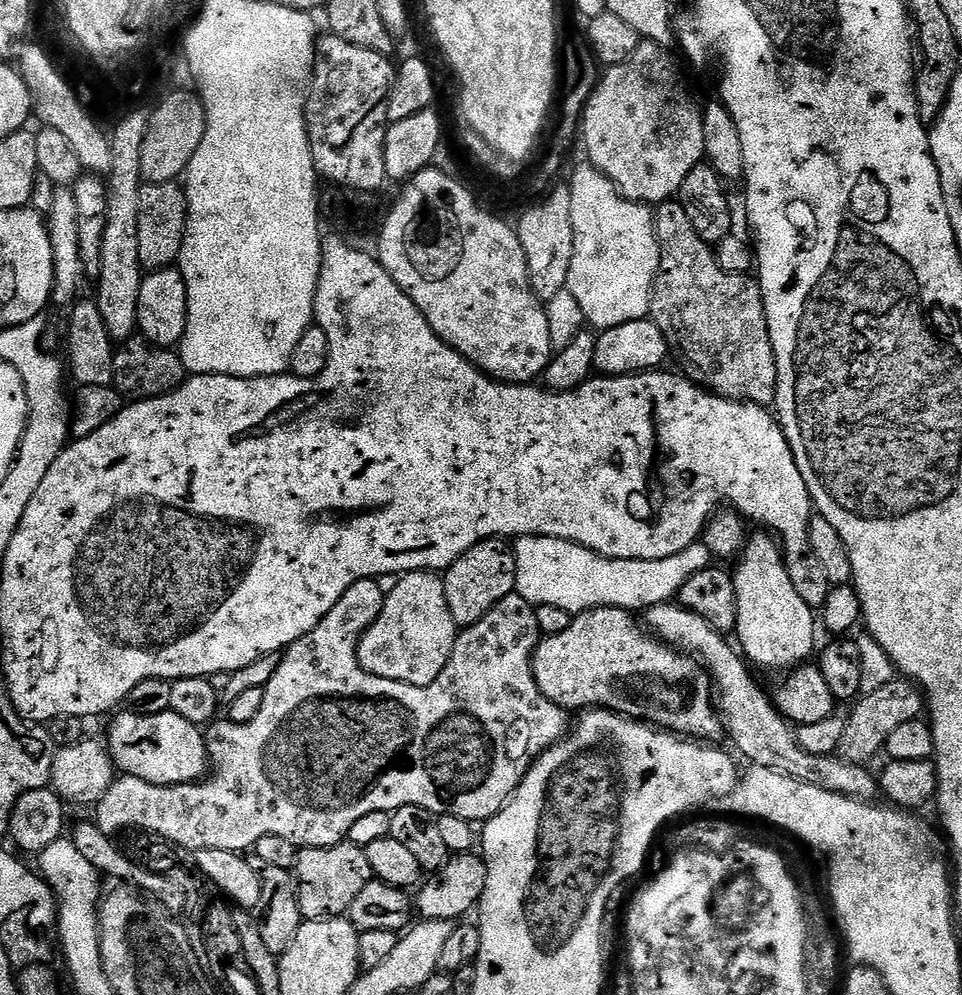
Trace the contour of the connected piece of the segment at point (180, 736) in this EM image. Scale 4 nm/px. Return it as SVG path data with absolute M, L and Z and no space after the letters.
M120 710L112 718L112 724L110 720L106 728L106 747L113 765L123 775L142 778L151 784L170 786L194 784L204 779L209 771L205 733L197 725L186 722L186 718L170 710L149 716Z

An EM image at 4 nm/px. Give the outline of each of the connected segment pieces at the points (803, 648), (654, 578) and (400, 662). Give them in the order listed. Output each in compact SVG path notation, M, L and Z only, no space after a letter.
M749 535L734 564L732 581L738 602L734 636L740 639L739 651L749 665L783 673L803 665L807 661L804 659L817 651L818 620L813 608L806 606L798 590L794 590L779 543L771 535L760 535L764 536Z
M521 536L515 541L516 554L516 592L534 606L558 606L573 614L589 612L591 608L627 608L629 610L647 610L656 604L675 601L680 595L680 588L686 581L694 578L698 570L706 570L713 563L714 557L706 550L703 542L686 546L678 554L661 560L611 560L599 556L597 552L586 550L574 542L549 536Z
M406 572L403 573L395 581L396 585L391 589L390 587L387 589L384 605L382 606L382 610L378 614L378 618L376 621L368 627L365 632L362 634L362 638L358 642L358 650L356 651L356 657L358 658L358 662L362 666L362 670L366 670L367 672L372 672L378 678L386 678L387 680L393 680L394 682L402 682L403 684L409 684L410 686L414 686L415 688L425 688L426 686L430 686L433 682L438 679L438 677L442 674L442 670L446 670L446 666L450 662L450 654L454 650L454 646L456 645L456 638L458 635L458 626L454 622L454 618L450 614L450 606L446 606L446 590L444 589L443 579L435 572Z

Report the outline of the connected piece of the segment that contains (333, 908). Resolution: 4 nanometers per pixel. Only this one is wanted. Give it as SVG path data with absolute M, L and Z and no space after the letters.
M341 842L329 848L301 848L296 853L294 865L294 887L300 900L300 915L304 920L330 920L340 918L351 908L354 898L362 894L369 880L373 879L370 862L363 848L356 844Z

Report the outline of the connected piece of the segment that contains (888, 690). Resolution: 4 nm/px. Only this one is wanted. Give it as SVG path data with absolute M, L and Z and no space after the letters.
M893 678L879 690L865 692L851 705L852 713L847 713L846 730L842 730L842 742L838 742L835 755L851 764L871 765L876 755L884 752L884 743L905 722L921 719L926 701L921 689L907 678Z

